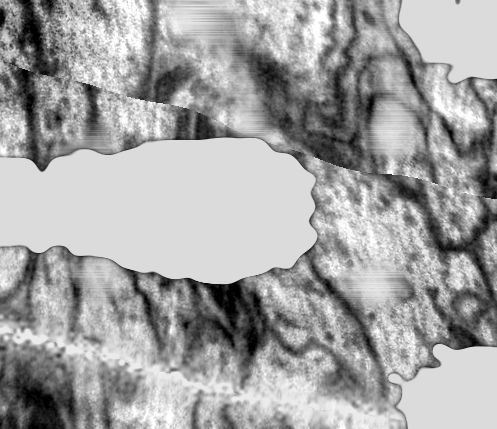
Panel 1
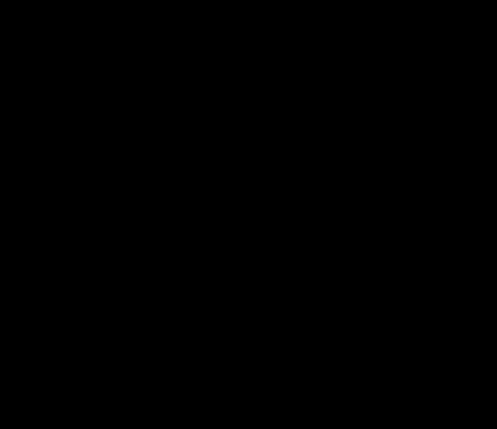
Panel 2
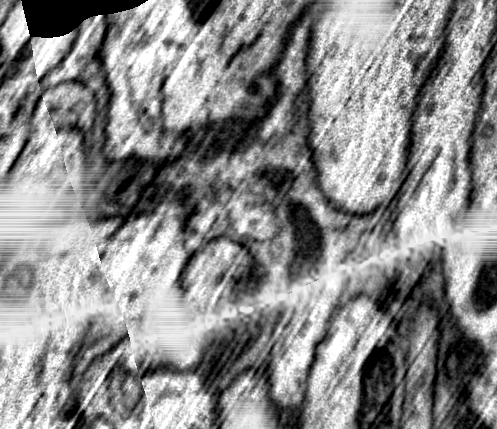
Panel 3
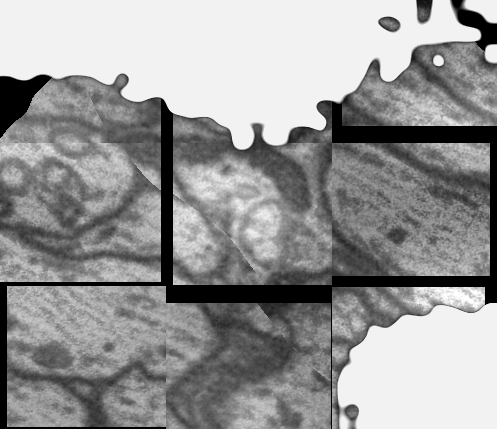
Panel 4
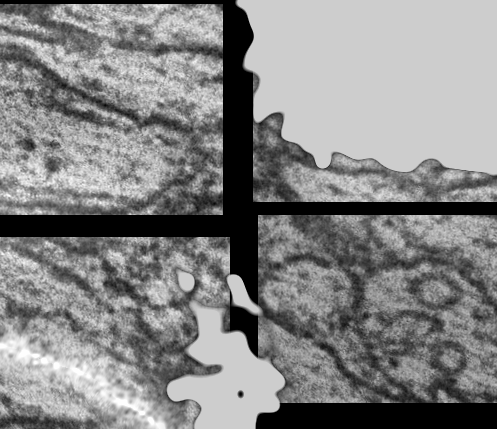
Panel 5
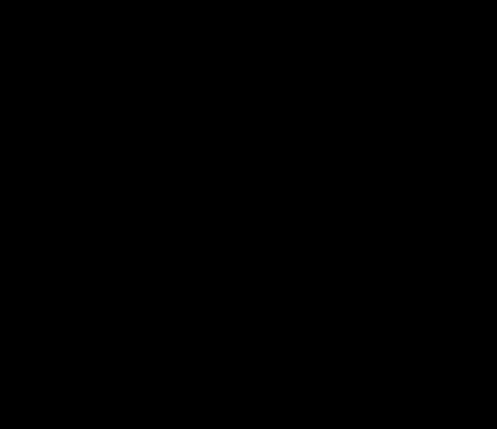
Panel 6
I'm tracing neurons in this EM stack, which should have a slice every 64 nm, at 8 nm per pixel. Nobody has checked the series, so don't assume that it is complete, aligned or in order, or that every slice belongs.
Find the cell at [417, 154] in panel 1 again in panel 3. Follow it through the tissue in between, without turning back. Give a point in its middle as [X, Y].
[45, 173]

